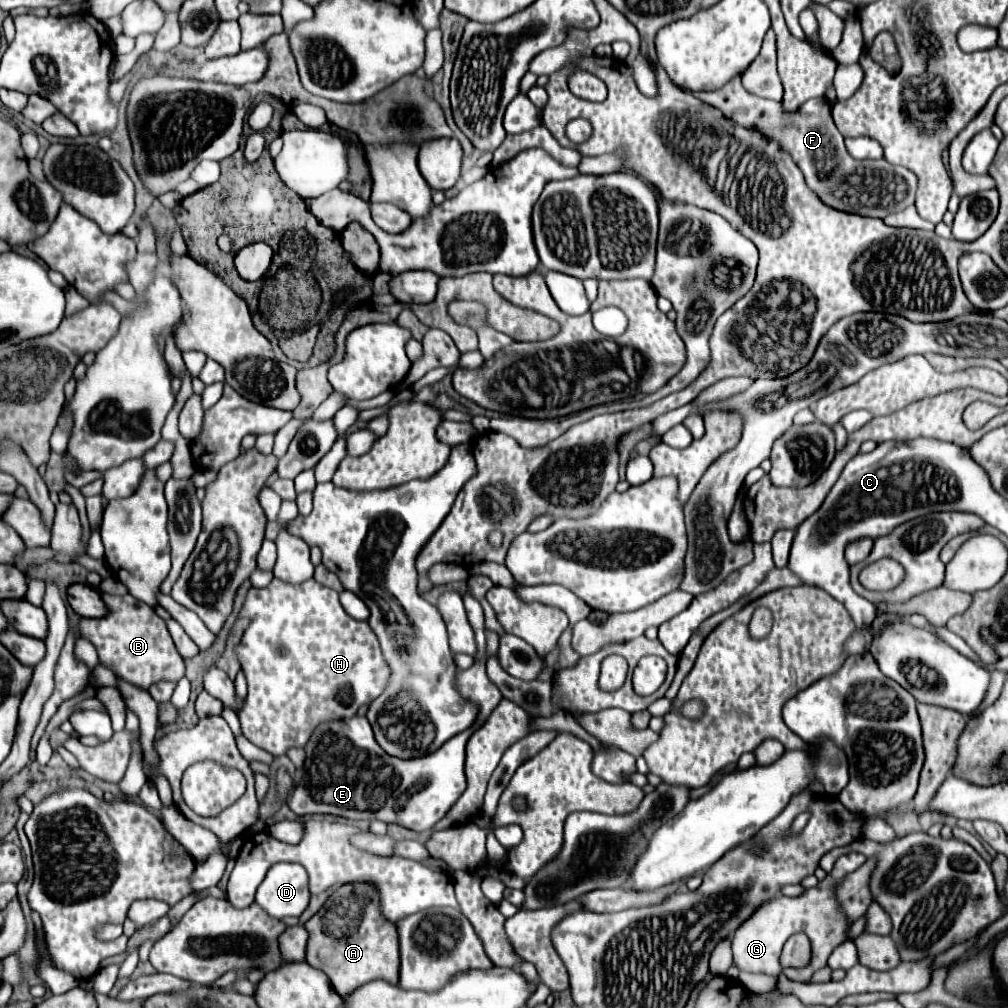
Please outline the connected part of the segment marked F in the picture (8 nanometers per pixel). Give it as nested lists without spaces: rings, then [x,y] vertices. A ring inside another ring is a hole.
[[[826,97],[810,99],[794,113],[782,111],[780,103],[768,99],[762,99],[760,105],[762,107],[758,109],[754,107],[748,109],[748,127],[758,127],[768,139],[778,139],[780,145],[792,155],[792,159],[802,169],[808,187],[814,189],[814,193],[826,205],[846,213],[858,213],[864,217],[880,219],[884,217],[884,223],[890,227],[912,227],[934,231],[934,223],[922,219],[916,207],[912,205],[916,193],[916,175],[904,167],[890,165],[886,159],[878,161],[852,159],[844,147],[844,137],[840,135],[832,121],[830,101]]]

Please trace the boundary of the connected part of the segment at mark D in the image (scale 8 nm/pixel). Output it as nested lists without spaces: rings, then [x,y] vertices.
[[[278,863],[266,873],[266,879],[258,887],[256,903],[276,917],[300,917],[308,907],[310,891],[306,881],[306,871],[300,863]]]

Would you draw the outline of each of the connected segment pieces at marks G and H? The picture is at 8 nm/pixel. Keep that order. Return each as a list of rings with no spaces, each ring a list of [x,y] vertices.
[[[846,853],[842,855],[834,869],[826,875],[824,881],[820,881],[816,887],[806,889],[802,895],[798,897],[786,897],[786,895],[778,895],[770,901],[766,901],[766,905],[762,905],[762,909],[758,909],[758,913],[754,913],[754,917],[750,917],[750,921],[744,921],[734,937],[732,937],[732,951],[734,951],[734,965],[738,969],[744,969],[748,973],[764,973],[764,975],[778,975],[782,973],[780,967],[780,953],[782,947],[786,943],[786,939],[794,933],[804,931],[810,941],[812,941],[812,951],[814,957],[810,961],[808,967],[804,967],[804,981],[810,981],[812,973],[822,969],[828,961],[828,955],[832,953],[832,949],[848,939],[848,929],[850,925],[846,925],[846,917],[842,917],[842,909],[838,909],[838,901],[834,901],[834,885],[838,885],[838,881],[842,881],[842,877],[854,869],[858,869],[862,863],[866,861],[866,857],[862,853]]]
[[[280,579],[264,589],[250,589],[240,617],[248,617],[250,625],[238,645],[238,659],[248,679],[248,697],[238,713],[244,737],[274,757],[286,755],[288,749],[304,749],[310,733],[320,723],[334,719],[350,719],[362,705],[372,703],[386,689],[390,667],[382,657],[380,643],[366,621],[352,619],[340,605],[338,593],[314,579],[302,585],[290,585]]]

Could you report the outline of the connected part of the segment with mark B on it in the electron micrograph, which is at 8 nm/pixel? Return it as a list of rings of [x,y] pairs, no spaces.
[[[116,595],[116,599],[104,599],[104,603],[108,609],[106,617],[80,619],[80,637],[96,647],[100,665],[144,691],[158,681],[180,681],[184,677],[184,661],[174,647],[164,619],[160,619],[150,605],[132,595]]]

